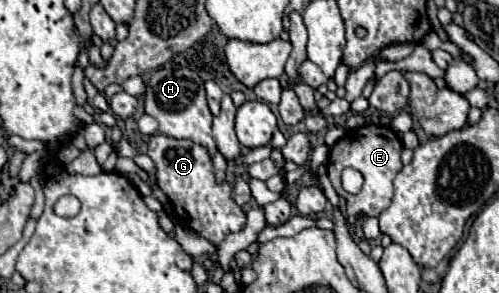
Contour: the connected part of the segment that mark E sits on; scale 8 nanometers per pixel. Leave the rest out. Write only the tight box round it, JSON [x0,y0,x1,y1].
[326,125,402,231]

